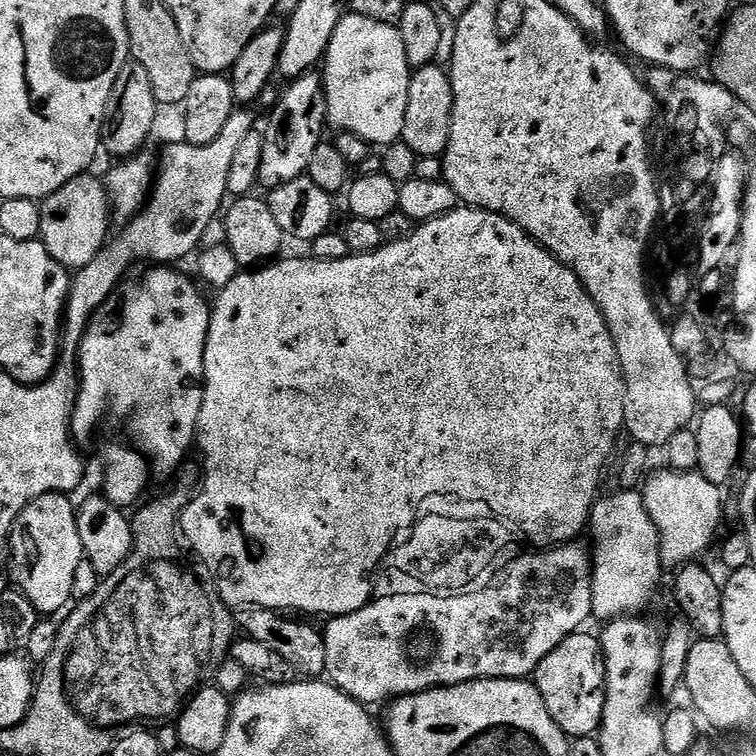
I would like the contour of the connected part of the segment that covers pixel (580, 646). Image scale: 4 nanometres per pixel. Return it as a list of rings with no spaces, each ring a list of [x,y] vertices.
[[[588,630],[572,632],[542,662],[534,673],[536,689],[550,710],[550,718],[558,722],[565,736],[591,736],[600,727],[604,709],[604,686],[606,670],[599,635],[591,636]]]

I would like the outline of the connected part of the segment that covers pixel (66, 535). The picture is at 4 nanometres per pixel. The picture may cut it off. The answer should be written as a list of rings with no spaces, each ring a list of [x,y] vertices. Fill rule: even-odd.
[[[58,492],[31,500],[12,524],[10,559],[7,561],[11,583],[41,614],[63,613],[69,607],[74,574],[78,564],[85,561],[76,521],[78,508],[68,500],[71,499],[67,495]]]

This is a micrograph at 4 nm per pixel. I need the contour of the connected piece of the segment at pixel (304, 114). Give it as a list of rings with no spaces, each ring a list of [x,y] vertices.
[[[315,71],[297,76],[287,85],[288,89],[280,96],[280,101],[272,108],[272,121],[262,128],[262,162],[259,187],[271,190],[292,182],[305,175],[310,166],[314,150],[322,142],[320,136],[326,129],[326,98],[323,79]]]

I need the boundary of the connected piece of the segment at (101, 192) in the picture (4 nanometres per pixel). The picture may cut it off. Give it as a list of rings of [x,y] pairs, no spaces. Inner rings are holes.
[[[85,174],[66,182],[54,194],[50,194],[40,204],[40,213],[42,214],[42,226],[38,237],[40,243],[46,246],[46,250],[57,260],[65,270],[79,270],[85,268],[99,252],[105,251],[109,243],[108,237],[108,216],[110,220],[110,201],[108,199],[108,190],[103,179],[100,180],[93,174]]]

